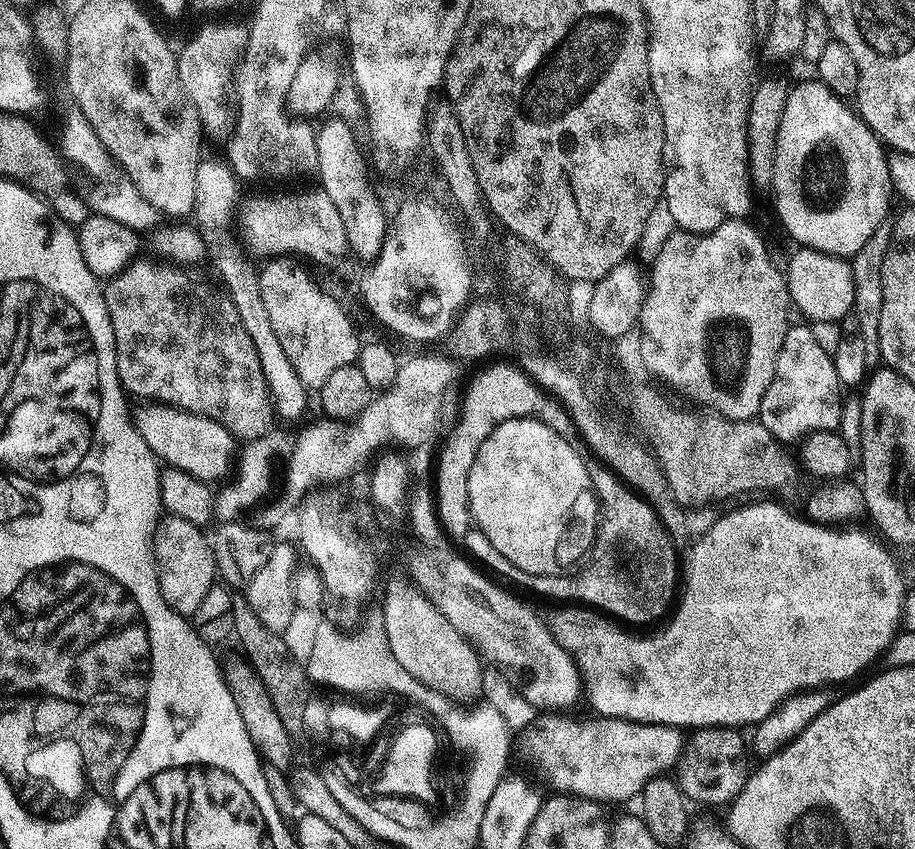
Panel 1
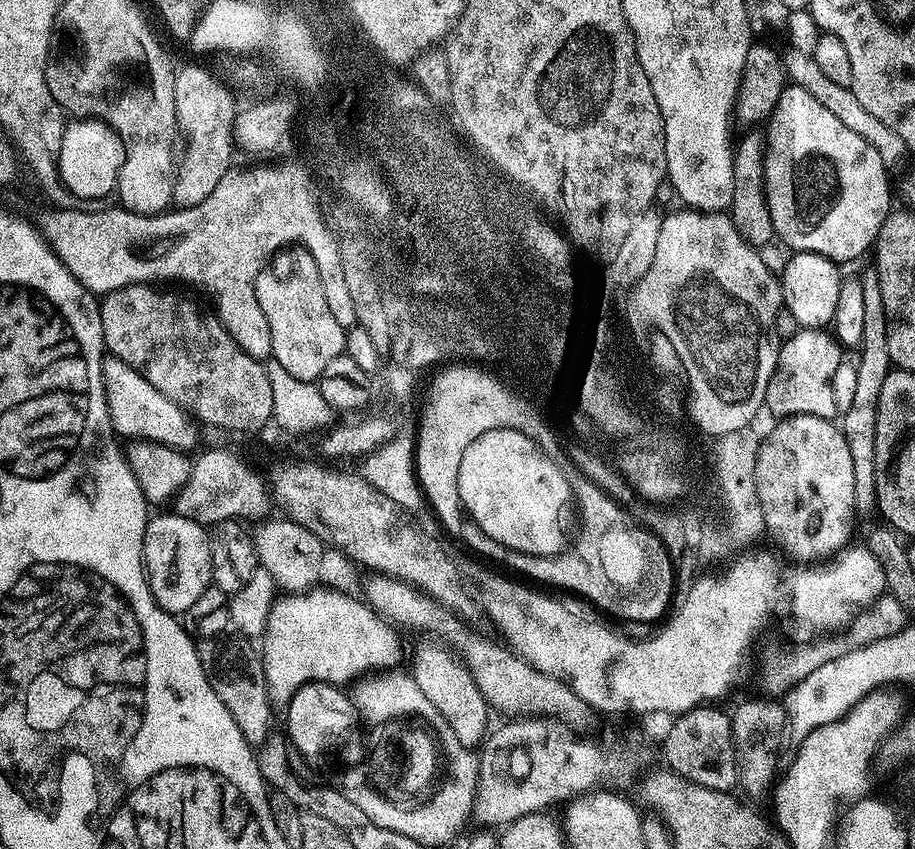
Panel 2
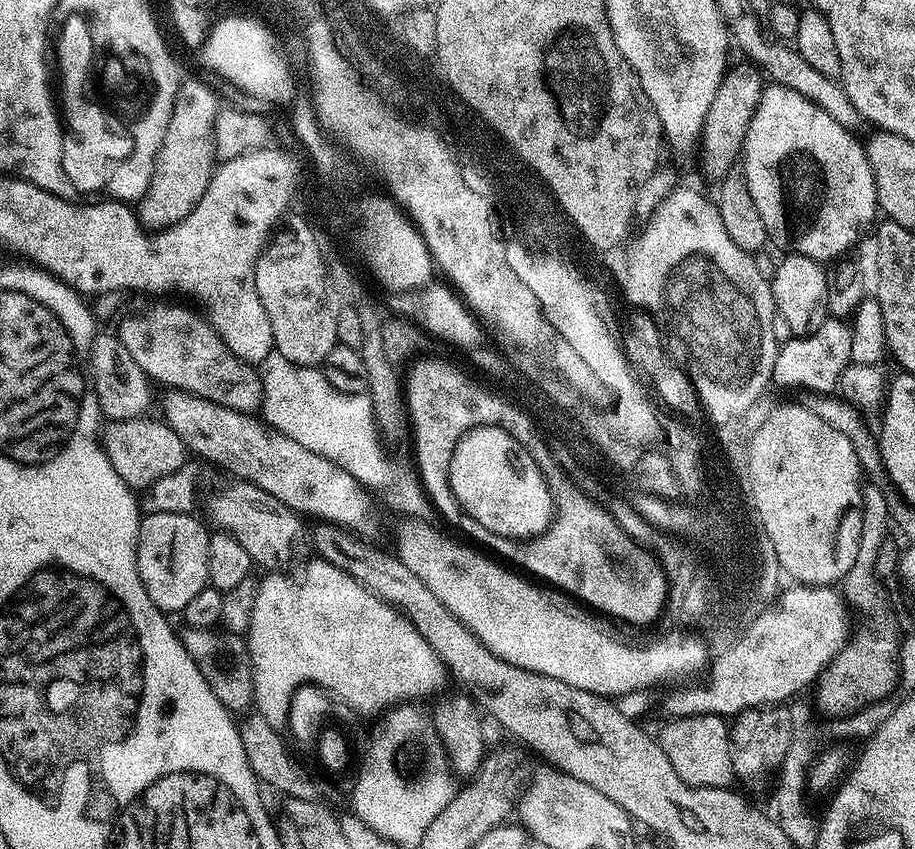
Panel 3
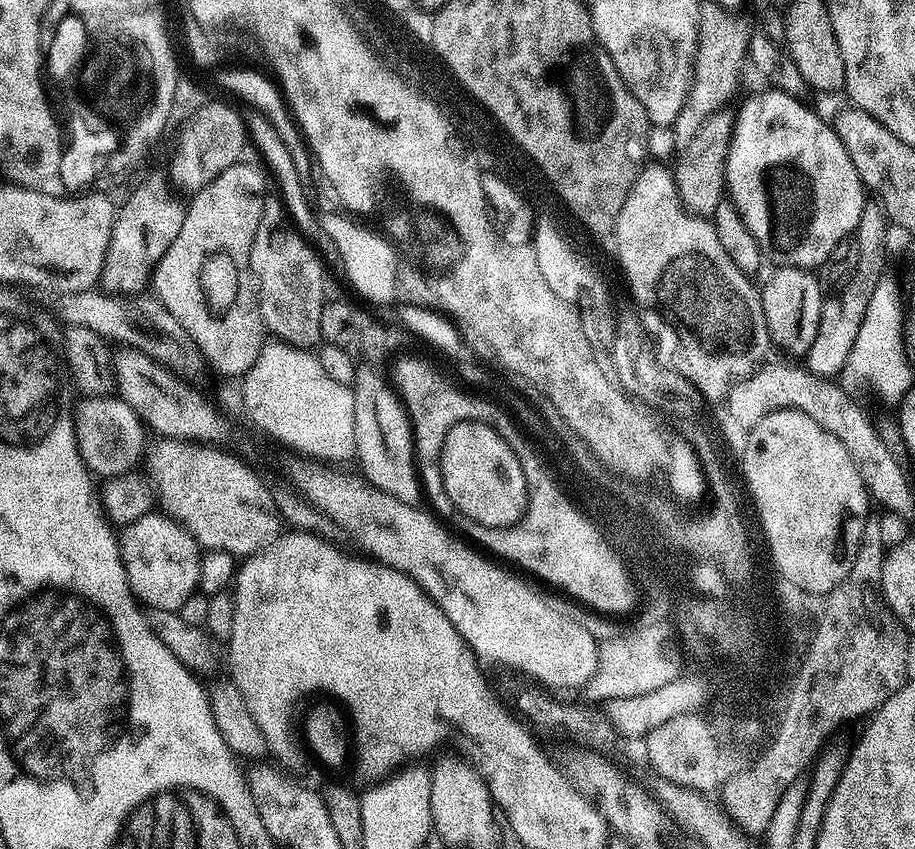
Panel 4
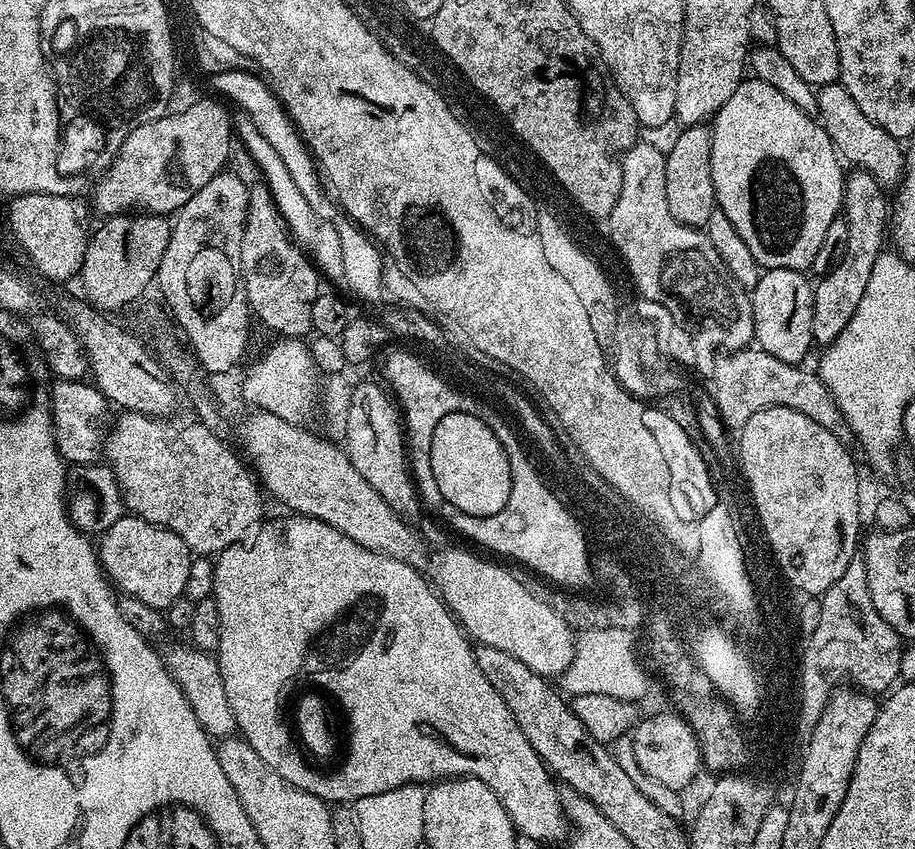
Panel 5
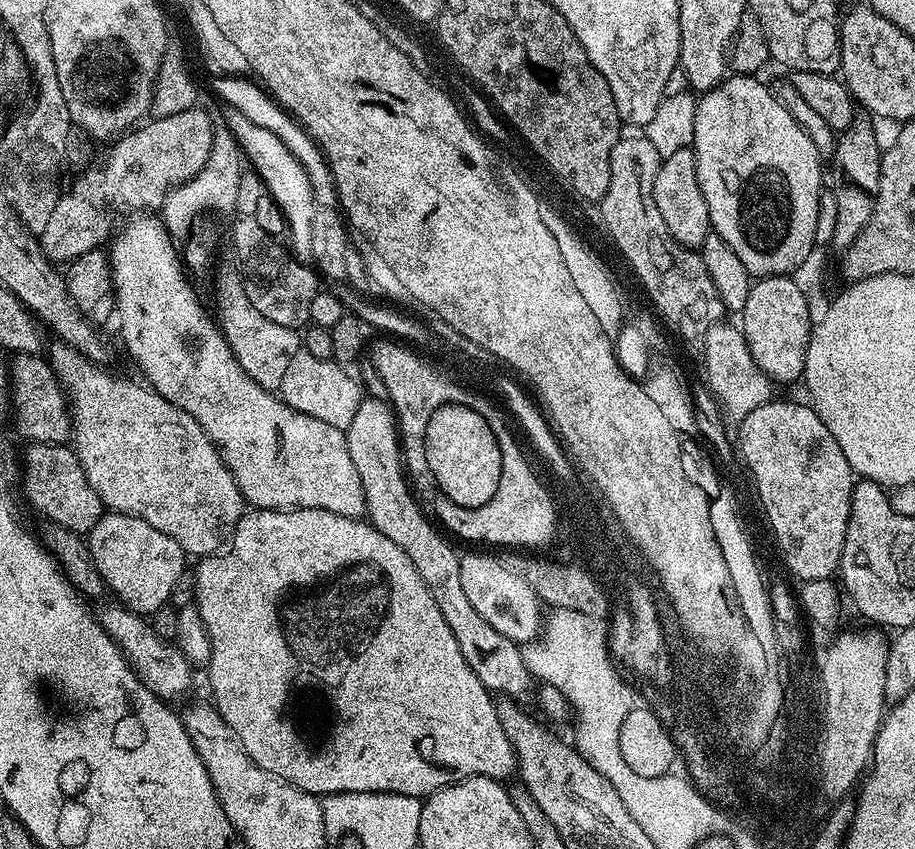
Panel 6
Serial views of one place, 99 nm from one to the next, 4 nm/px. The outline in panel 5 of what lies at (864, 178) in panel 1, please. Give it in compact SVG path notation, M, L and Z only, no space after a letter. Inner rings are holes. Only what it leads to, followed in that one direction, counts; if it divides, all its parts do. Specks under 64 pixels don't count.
M744 78L734 94L716 110L710 127L710 170L719 212L730 218L734 230L738 230L761 269L785 268L795 272L811 269L826 239L826 230L830 230L830 222L838 219L844 207L846 168L823 123L798 110L798 106L774 86L766 86L766 82L755 78Z

